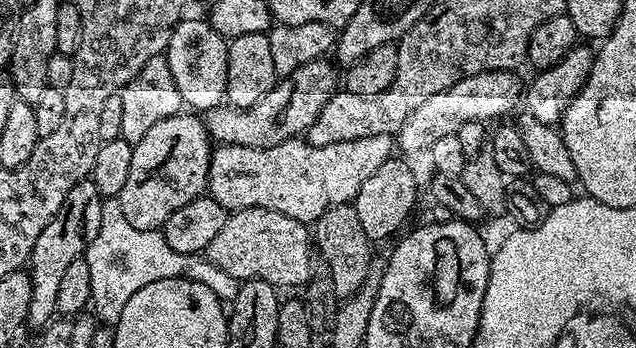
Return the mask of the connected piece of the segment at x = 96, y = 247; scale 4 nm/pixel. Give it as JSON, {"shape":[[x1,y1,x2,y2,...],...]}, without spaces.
{"shape":[[116,199,103,200,100,231,96,231,96,239,92,239,84,256,92,278,92,313,106,327,117,325,120,311,124,311,128,299,132,299,132,295,140,291,140,287,156,283,156,279,187,277,196,283,204,283,204,287,208,287,208,291,212,291,212,295,220,299,233,299,240,284,235,277,228,275,228,271,220,271,220,267,206,260,205,256,172,251,159,230,137,230,132,227,124,219,120,203]]}

